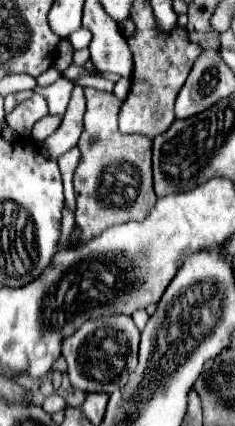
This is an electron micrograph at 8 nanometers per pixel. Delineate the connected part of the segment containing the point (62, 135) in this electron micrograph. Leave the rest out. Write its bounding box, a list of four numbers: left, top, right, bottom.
[42,85,86,159]

